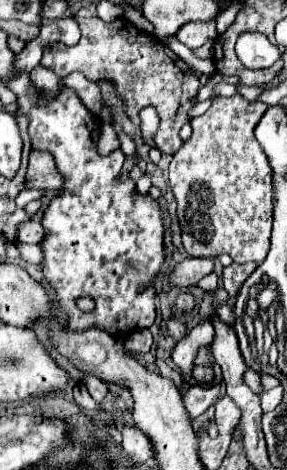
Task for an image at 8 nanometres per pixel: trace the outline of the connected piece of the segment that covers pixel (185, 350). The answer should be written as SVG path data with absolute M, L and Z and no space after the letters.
M211 315L205 317L203 321L199 321L179 343L177 347L171 351L171 359L173 363L181 369L183 375L183 385L181 385L181 393L185 395L189 389L189 381L193 379L193 367L195 367L195 357L203 347L209 347L215 339L215 325Z

